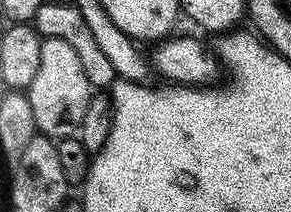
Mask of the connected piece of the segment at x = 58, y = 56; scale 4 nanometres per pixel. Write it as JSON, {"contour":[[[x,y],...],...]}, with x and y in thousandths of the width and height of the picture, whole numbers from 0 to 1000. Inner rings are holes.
{"contour":[[[158,179],[137,222],[134,321],[124,325],[93,448],[117,528],[117,585],[158,651],[213,660],[268,627],[285,585],[285,547],[299,547],[299,509],[313,458],[313,410],[299,354],[285,344],[285,297],[271,259],[216,189]]]}

